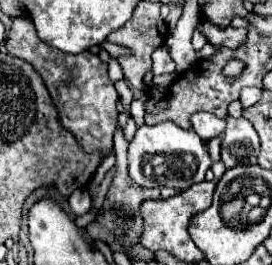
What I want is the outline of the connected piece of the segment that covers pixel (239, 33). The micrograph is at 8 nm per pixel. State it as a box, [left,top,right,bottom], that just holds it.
[197,21,247,49]

